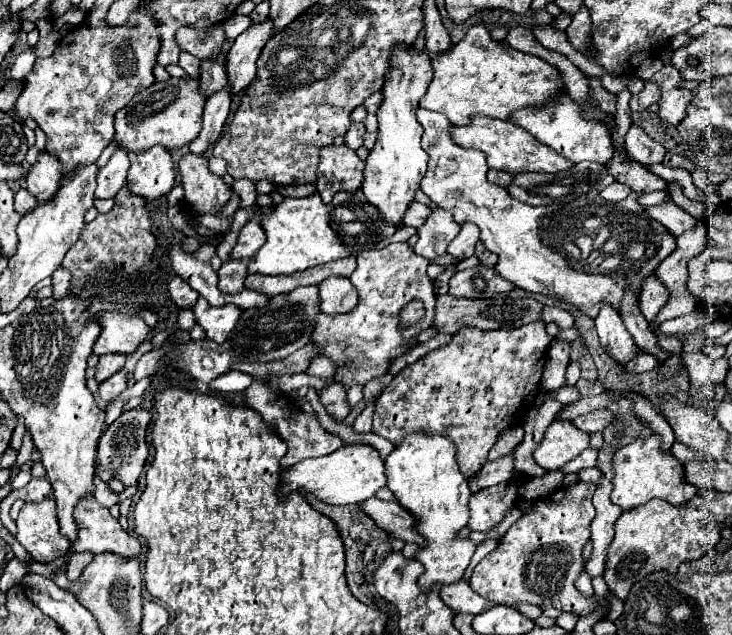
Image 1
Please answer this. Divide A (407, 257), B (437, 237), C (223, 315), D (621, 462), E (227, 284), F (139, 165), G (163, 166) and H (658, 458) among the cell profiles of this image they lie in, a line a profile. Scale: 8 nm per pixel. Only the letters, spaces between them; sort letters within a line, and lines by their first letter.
A
B
C
D H
E
F G

